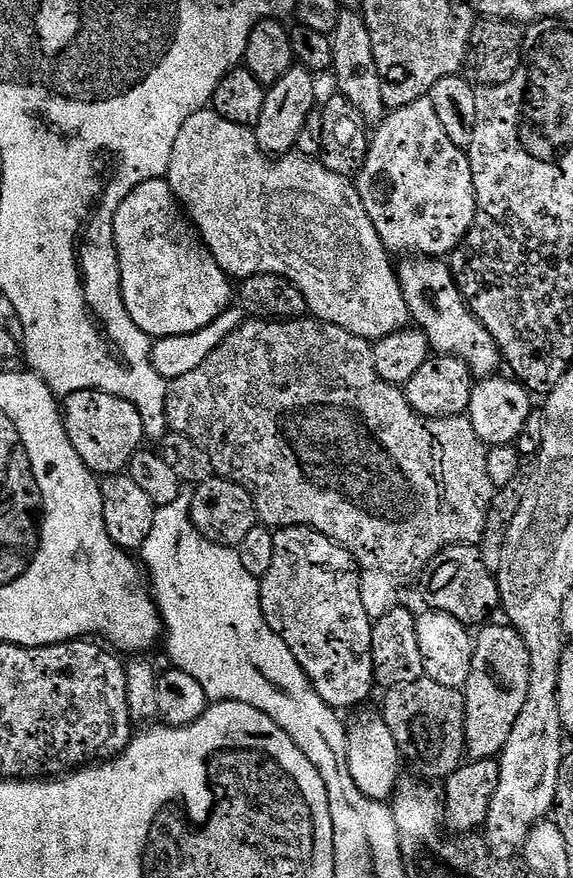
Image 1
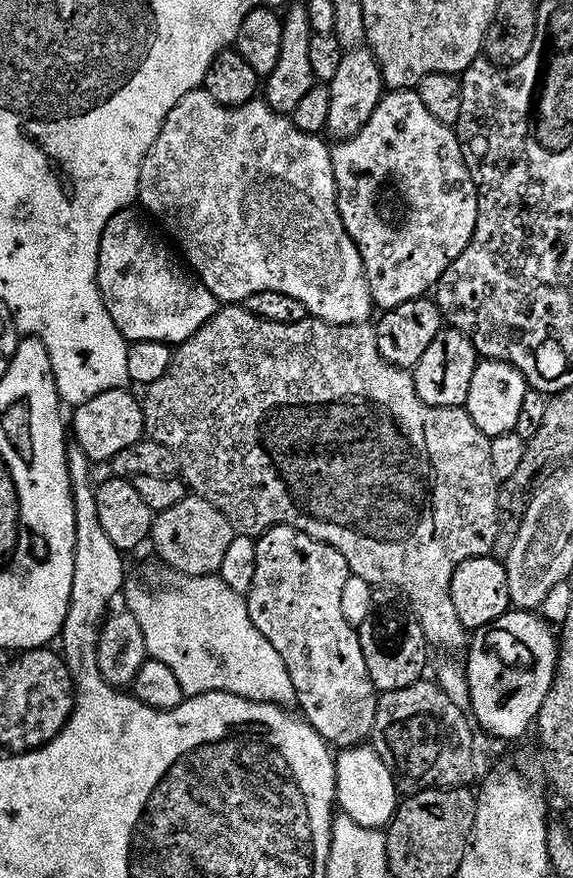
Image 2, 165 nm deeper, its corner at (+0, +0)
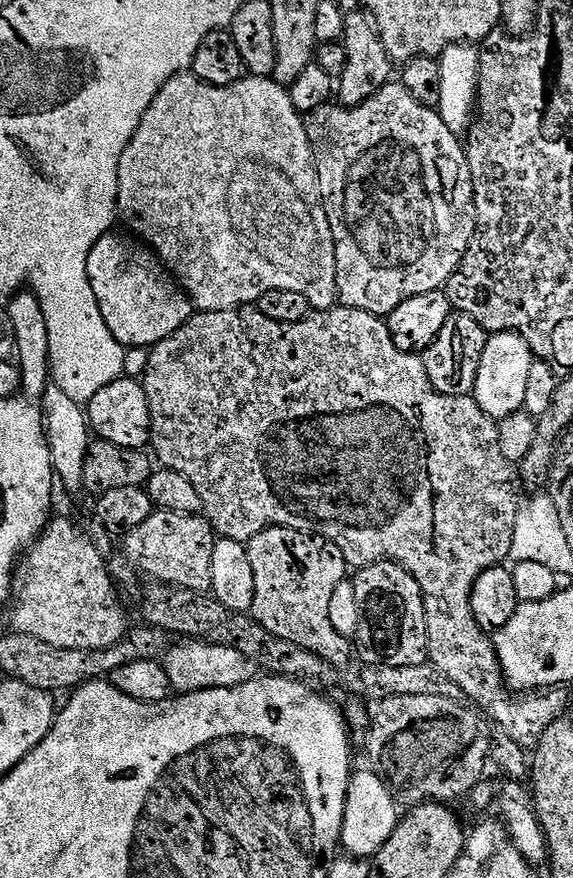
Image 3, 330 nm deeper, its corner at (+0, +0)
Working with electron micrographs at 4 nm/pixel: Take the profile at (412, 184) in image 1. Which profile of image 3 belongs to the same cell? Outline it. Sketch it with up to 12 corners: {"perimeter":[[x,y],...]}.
{"perimeter":[[390,82],[307,113],[336,295],[387,318],[476,236],[461,137]]}

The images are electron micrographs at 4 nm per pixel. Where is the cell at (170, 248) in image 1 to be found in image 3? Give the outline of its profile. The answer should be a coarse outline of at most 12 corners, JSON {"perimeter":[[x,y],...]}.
{"perimeter":[[151,247],[90,250],[98,310],[125,349],[151,349],[192,301]]}

